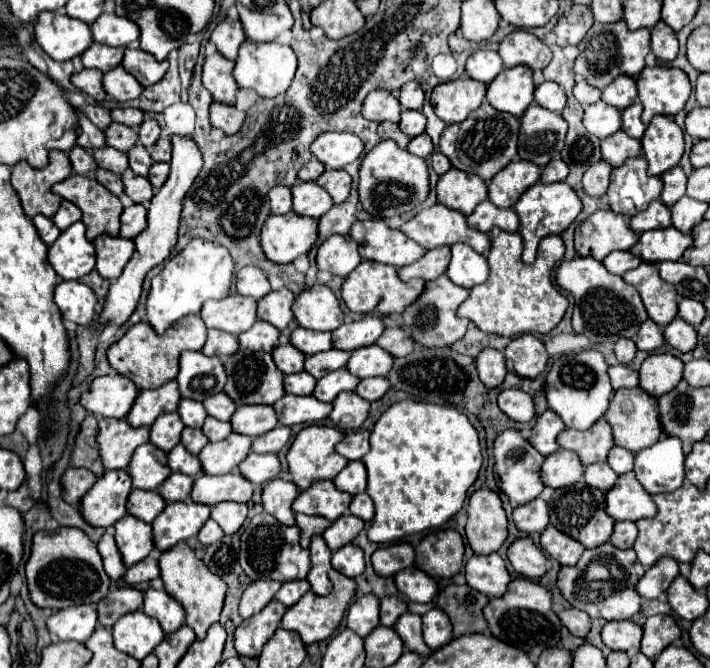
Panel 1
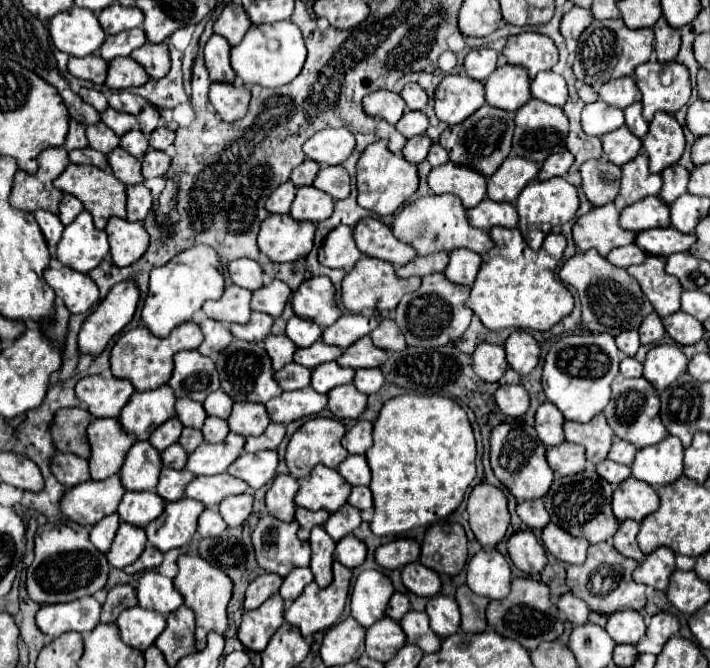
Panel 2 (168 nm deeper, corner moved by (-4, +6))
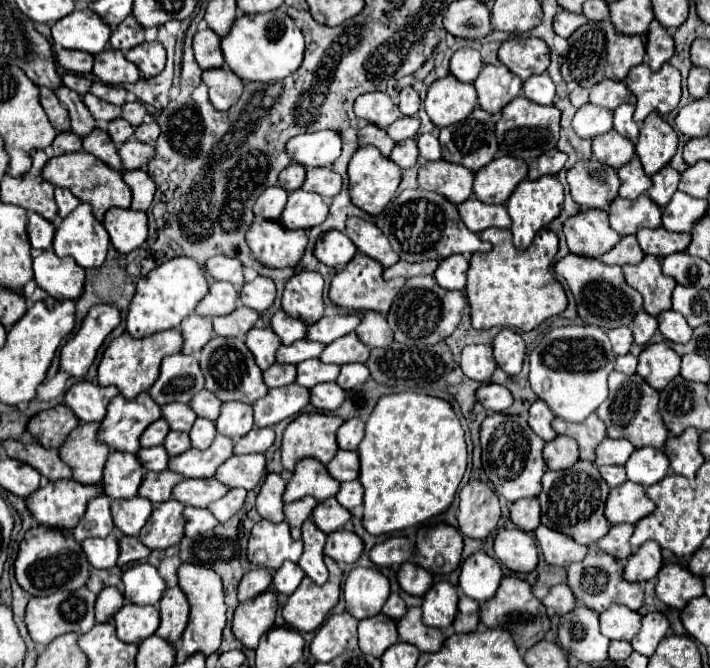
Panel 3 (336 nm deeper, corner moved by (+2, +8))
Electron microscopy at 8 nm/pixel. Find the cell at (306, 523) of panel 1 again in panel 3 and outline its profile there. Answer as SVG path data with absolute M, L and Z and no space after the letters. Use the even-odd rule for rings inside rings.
M304 496L292 504L284 504L284 516L294 540L300 540L300 526L312 514L314 506L316 506L316 500L310 496Z

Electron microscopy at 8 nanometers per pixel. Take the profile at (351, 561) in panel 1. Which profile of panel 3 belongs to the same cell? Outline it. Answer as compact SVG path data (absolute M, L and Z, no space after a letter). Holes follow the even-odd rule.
M336 530L328 534L328 542L324 546L324 554L330 556L338 564L352 564L360 558L364 550L364 542L348 530Z

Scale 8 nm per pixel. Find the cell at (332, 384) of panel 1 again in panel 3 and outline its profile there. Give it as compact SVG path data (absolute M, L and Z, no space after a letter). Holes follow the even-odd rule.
M318 358L306 360L296 366L296 384L304 386L304 388L312 388L314 384L322 384L322 380L324 382L336 380L338 372L340 372L340 368L336 364L324 364Z

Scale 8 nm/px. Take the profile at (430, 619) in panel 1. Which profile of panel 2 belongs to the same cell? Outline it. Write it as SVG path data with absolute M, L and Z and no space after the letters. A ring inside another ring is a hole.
M434 596L426 604L426 614L430 618L430 628L440 636L448 638L460 628L460 610L454 596Z

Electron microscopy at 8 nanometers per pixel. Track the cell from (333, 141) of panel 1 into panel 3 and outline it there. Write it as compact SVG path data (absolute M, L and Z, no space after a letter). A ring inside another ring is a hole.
M322 130L314 134L300 134L288 140L286 154L292 162L298 162L306 168L318 166L332 166L334 160L340 156L340 136L338 132Z

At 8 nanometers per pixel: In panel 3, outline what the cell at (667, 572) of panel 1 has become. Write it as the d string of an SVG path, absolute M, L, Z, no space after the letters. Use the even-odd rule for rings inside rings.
M646 542L628 558L624 566L624 578L628 582L646 582L650 578L656 578L660 568L662 568L660 546L654 542Z

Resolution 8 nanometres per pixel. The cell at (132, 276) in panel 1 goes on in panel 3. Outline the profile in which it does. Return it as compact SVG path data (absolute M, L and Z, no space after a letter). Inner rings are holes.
M100 304L94 306L82 322L82 328L74 338L66 342L60 352L60 370L72 378L86 376L88 368L92 366L98 348L102 346L104 338L118 326L120 312L114 306Z

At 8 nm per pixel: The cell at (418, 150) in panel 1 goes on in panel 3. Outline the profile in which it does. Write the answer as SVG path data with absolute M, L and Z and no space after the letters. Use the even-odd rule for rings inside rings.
M402 140L394 146L390 160L394 164L398 164L402 170L406 170L406 168L412 168L418 164L418 156L420 156L420 152L418 152L418 146L414 144L414 140Z

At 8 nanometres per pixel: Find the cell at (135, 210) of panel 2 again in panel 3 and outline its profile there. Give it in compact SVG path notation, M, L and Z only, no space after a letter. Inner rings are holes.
M128 170L124 174L124 182L132 188L132 210L148 210L152 204L156 184L146 170Z

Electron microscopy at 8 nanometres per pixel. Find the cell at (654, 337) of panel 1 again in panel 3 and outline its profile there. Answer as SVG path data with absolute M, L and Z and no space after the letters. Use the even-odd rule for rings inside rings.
M638 312L632 320L632 334L634 334L634 342L636 344L648 344L650 338L656 332L656 318L646 314L646 312Z

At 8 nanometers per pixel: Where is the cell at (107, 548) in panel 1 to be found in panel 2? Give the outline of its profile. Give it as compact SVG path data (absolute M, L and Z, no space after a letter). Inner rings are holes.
M112 514L112 516L106 516L102 518L92 530L90 530L90 540L92 544L100 550L100 552L108 552L108 548L112 546L114 542L114 534L118 530L118 524L120 524L120 516L118 514Z

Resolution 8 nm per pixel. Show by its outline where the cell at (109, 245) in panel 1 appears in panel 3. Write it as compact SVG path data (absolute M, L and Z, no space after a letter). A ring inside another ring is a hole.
M110 208L104 216L104 228L110 234L112 246L128 254L138 248L148 236L148 218L146 212L132 208Z

